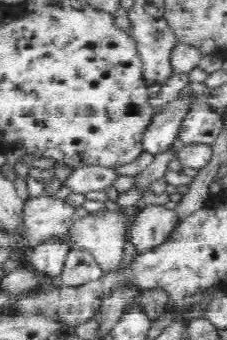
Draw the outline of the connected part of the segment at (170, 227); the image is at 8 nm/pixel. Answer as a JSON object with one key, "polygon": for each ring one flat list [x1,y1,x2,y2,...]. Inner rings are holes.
{"polygon":[[147,206,137,212,130,223,128,242,138,254,164,244,178,226,176,210,164,206]]}

